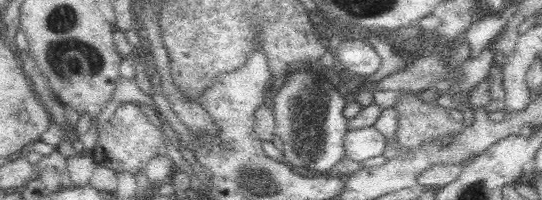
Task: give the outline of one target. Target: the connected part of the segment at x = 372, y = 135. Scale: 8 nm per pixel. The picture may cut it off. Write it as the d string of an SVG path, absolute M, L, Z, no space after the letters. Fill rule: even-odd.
M371 126L347 131L344 138L344 157L360 163L382 155L385 144L386 138Z

